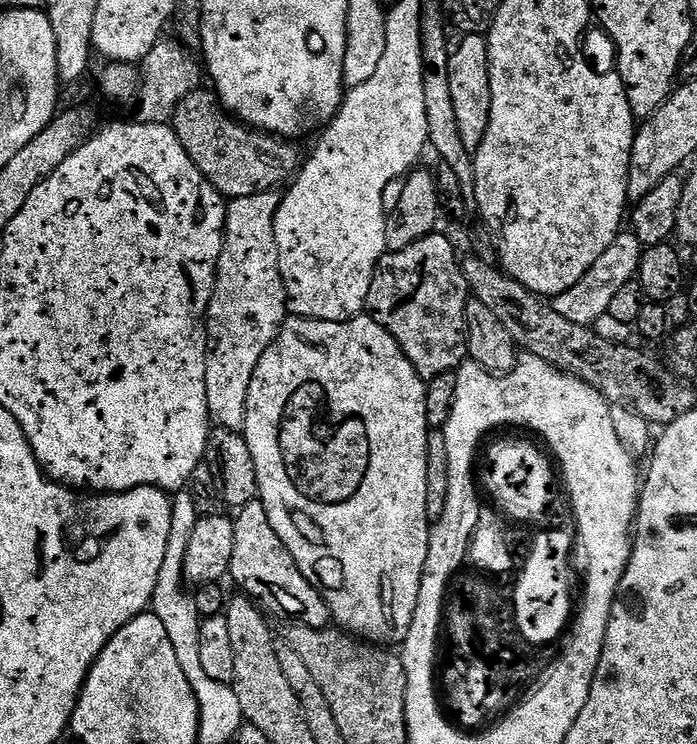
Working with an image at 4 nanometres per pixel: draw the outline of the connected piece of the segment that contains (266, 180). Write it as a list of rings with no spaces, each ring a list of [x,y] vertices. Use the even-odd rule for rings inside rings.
[[[204,91],[186,94],[186,98],[178,102],[170,121],[192,165],[228,200],[246,198],[255,192],[273,191],[280,180],[284,164],[295,169],[301,163],[302,155],[292,145],[295,143],[285,143],[283,139],[237,122],[220,103],[215,91]],[[280,160],[284,160],[284,164]]]

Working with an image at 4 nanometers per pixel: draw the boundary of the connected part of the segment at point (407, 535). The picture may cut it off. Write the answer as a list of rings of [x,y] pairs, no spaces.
[[[361,314],[353,320],[307,320],[305,316],[292,316],[284,321],[276,341],[266,350],[266,354],[262,354],[250,380],[247,395],[246,422],[242,435],[254,459],[259,488],[257,495],[270,519],[270,526],[274,526],[274,534],[286,542],[286,550],[294,554],[300,565],[313,564],[310,579],[322,594],[331,619],[343,631],[376,646],[400,646],[404,643],[411,618],[414,617],[422,570],[426,564],[430,527],[426,510],[426,450],[430,431],[426,422],[427,389],[426,381],[418,374],[418,370],[414,370],[396,339],[385,328],[378,326],[371,316]]]

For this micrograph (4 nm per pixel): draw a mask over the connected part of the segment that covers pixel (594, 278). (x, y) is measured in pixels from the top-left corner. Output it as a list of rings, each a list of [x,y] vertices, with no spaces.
[[[631,232],[620,233],[611,244],[610,250],[598,258],[580,281],[551,299],[551,307],[569,322],[591,327],[600,316],[608,313],[610,303],[620,288],[635,281],[639,273],[643,249],[643,245]]]

